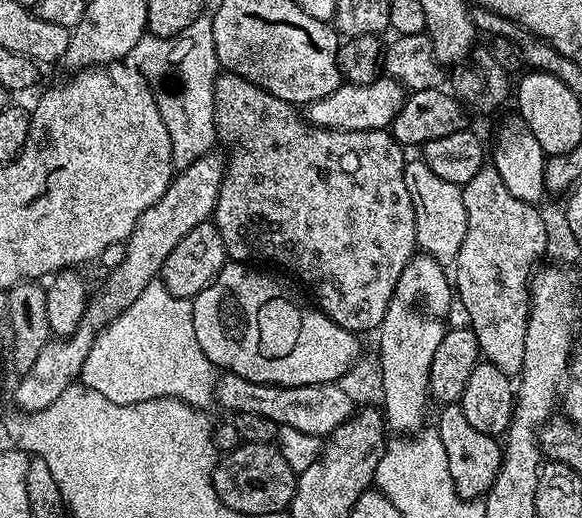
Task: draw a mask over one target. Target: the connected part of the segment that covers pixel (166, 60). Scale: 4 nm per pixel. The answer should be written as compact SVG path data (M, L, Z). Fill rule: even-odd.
M202 16L181 32L166 38L160 38L146 32L134 46L131 55L132 65L145 79L146 86L153 92L153 99L167 126L167 136L171 136L171 156L177 170L186 170L195 160L214 149L213 142L218 141L217 126L213 123L213 81L219 73L219 63L215 52L212 17Z

